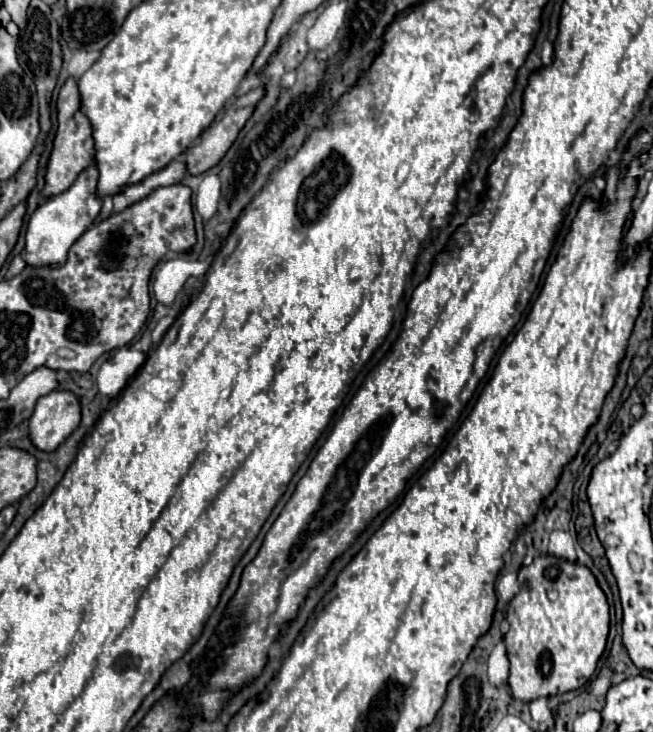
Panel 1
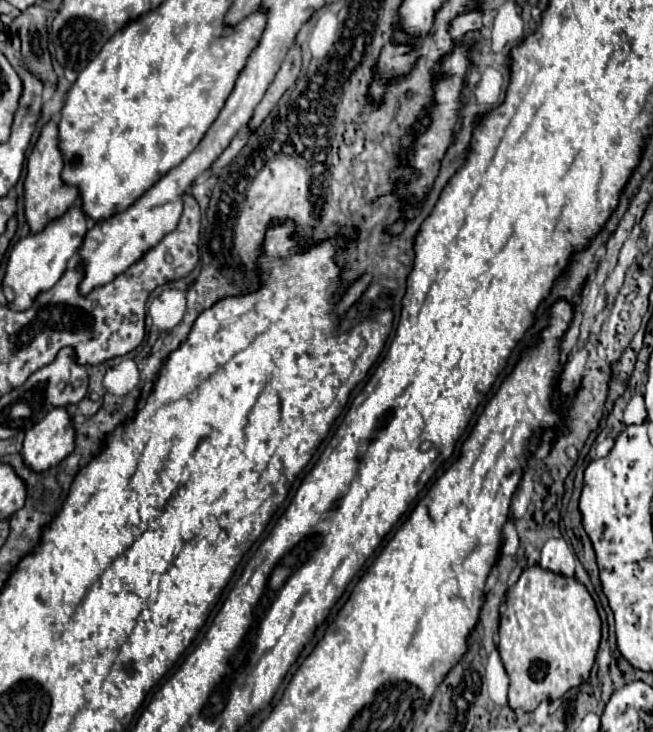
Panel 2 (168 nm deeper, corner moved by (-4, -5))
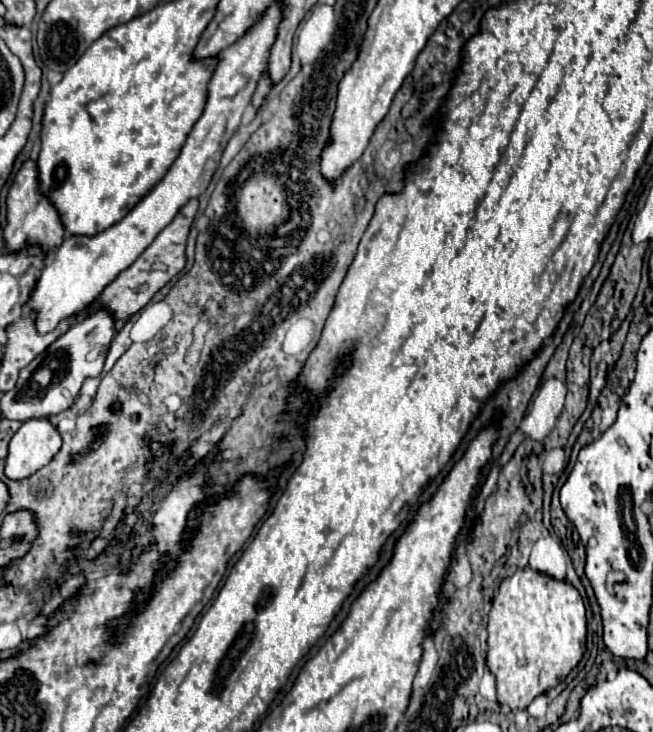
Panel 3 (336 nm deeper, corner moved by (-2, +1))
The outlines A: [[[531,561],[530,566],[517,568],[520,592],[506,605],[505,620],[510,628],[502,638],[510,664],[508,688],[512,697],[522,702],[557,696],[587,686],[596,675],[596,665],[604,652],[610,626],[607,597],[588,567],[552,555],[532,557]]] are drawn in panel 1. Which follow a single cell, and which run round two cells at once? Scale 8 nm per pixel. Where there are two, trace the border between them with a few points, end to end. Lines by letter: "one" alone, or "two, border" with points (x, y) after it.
A: one

